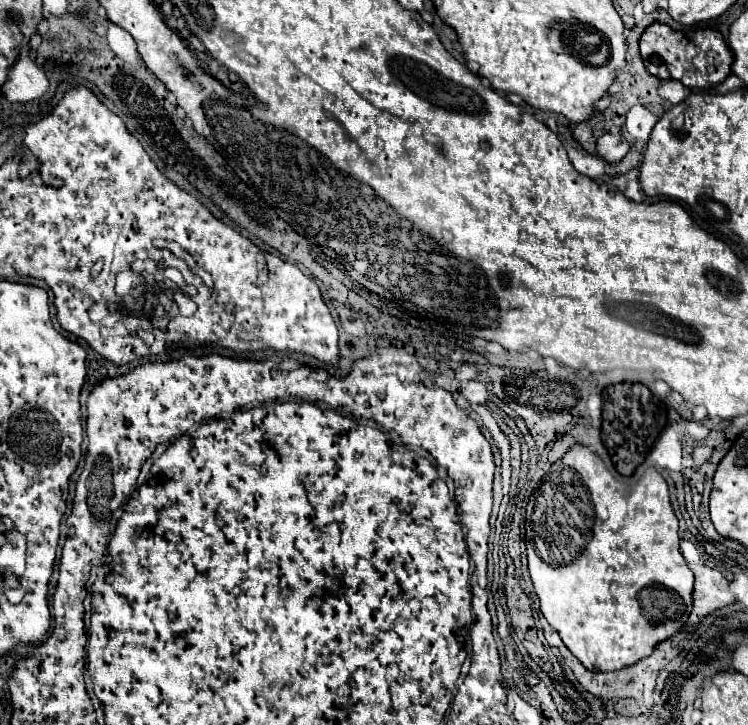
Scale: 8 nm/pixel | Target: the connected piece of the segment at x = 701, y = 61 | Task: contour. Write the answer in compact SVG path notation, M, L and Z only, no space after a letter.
M662 22L650 24L640 36L640 56L646 70L656 78L672 78L686 88L710 88L730 74L732 52L720 32L712 28L696 28L690 32L676 32Z

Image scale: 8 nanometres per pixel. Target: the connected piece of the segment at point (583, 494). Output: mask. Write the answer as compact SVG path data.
M576 444L572 446L560 460L556 460L550 466L550 472L540 480L538 488L532 492L526 508L526 548L528 548L528 572L534 584L534 590L540 598L540 610L544 618L550 622L550 626L560 634L562 642L568 646L568 650L588 668L596 672L612 672L620 670L624 666L630 666L638 662L644 656L650 656L654 646L676 630L684 626L684 620L688 618L692 610L692 570L686 566L684 556L680 554L680 538L678 538L678 518L670 506L670 492L668 484L662 478L662 474L656 468L648 468L646 472L634 482L632 478L619 474L613 467L608 468L598 454L594 454L588 446Z

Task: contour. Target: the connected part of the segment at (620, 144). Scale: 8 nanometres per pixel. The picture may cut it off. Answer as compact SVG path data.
M606 132L604 136L598 138L596 148L598 148L598 156L602 156L606 162L614 164L614 162L620 162L628 154L630 144L620 134Z

